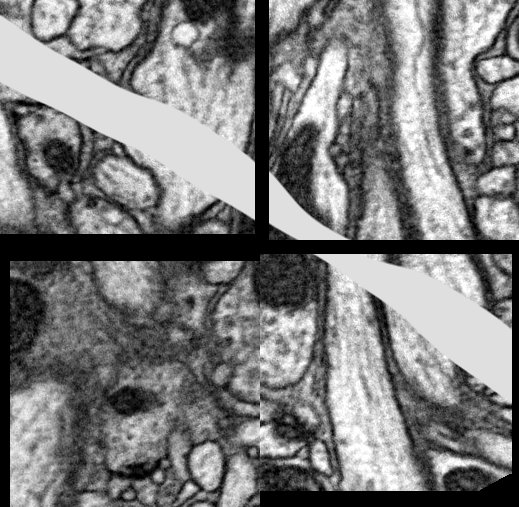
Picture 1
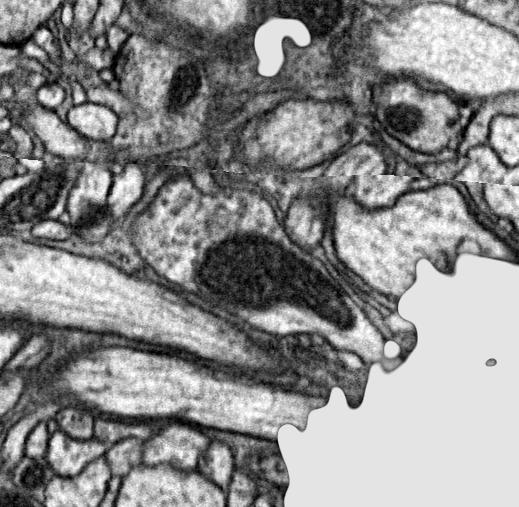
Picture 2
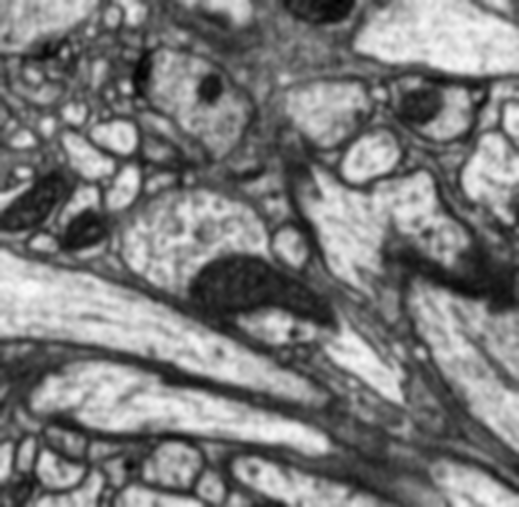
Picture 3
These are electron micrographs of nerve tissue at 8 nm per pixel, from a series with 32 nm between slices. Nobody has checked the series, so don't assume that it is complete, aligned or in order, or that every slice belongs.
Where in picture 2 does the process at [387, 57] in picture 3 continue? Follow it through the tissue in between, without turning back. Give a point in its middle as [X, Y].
[449, 47]

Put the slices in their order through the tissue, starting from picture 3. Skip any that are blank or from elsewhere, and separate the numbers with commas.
3, 1, 2

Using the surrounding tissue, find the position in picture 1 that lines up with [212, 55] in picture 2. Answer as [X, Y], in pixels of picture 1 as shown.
[96, 386]

